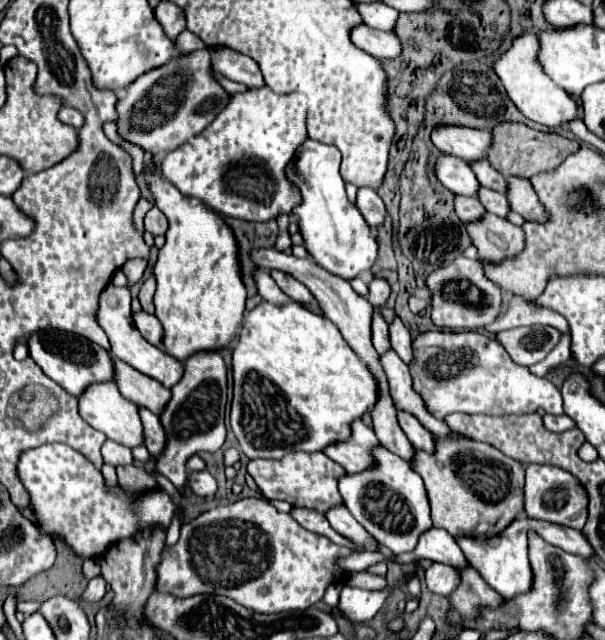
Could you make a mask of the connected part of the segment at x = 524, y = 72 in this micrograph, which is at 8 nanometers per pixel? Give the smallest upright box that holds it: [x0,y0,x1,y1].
[493,33,579,127]

